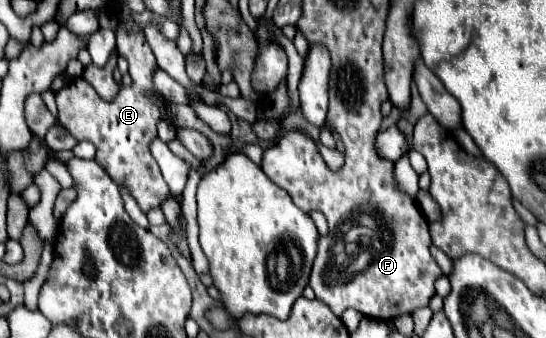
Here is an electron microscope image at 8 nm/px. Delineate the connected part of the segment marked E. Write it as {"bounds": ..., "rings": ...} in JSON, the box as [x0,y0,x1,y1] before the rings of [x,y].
{"bounds":[55,17,169,211],"rings":[[[125,17],[119,23],[117,47],[121,53],[125,53],[129,61],[129,75],[133,79],[131,87],[121,87],[113,101],[105,101],[85,79],[79,77],[71,79],[59,93],[55,93],[55,101],[59,107],[61,125],[77,141],[91,141],[97,149],[95,161],[105,167],[105,171],[111,175],[111,179],[115,179],[119,187],[125,187],[133,195],[141,209],[149,211],[151,207],[159,207],[159,203],[169,195],[159,165],[149,151],[149,143],[157,135],[157,121],[161,115],[155,103],[145,97],[145,93],[155,91],[151,83],[151,73],[157,63],[151,47],[143,37],[141,27],[131,17]]]}

